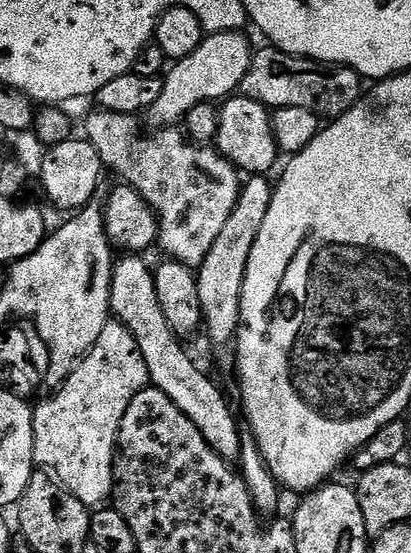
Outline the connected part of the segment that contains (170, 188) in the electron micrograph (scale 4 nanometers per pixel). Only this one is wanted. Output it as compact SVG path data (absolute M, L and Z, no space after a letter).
M94 110L86 120L84 136L92 146L96 146L96 154L100 154L103 165L108 166L109 171L111 168L119 176L117 179L121 183L136 189L144 198L144 202L148 202L150 209L156 213L157 247L162 247L169 259L180 262L185 268L197 270L204 258L208 258L208 250L212 248L212 242L220 236L220 230L228 222L232 210L236 210L236 202L243 185L240 173L228 158L219 154L217 148L195 143L181 127L159 128L151 131L151 136L142 140L136 121L134 116L122 116L119 112Z

